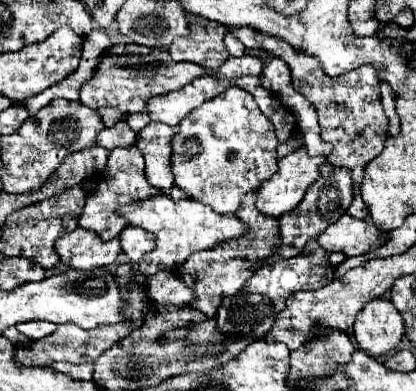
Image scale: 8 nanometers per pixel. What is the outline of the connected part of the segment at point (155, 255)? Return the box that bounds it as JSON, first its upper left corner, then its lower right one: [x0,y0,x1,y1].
[118,193,246,277]

